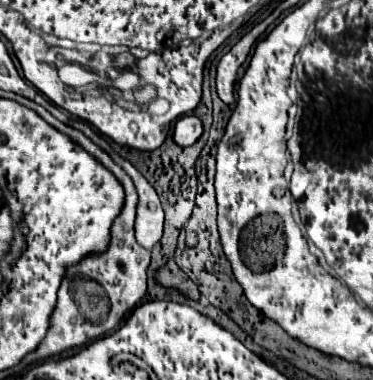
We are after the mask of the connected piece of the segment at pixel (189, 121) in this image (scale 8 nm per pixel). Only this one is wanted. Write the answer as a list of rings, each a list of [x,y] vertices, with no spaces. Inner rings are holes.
[[[187,114],[187,116],[181,116],[177,120],[175,130],[173,130],[173,140],[179,146],[191,146],[191,144],[197,142],[201,132],[203,132],[201,120],[197,116],[193,116],[193,114]]]

